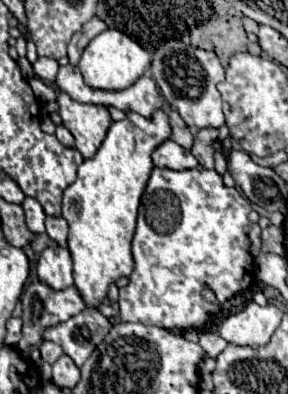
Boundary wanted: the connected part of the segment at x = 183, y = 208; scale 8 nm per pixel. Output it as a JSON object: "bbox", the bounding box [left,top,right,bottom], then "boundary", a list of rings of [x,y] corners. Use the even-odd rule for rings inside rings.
{"bbox":[109,165,253,331],"boundary":[[[201,165],[185,171],[155,167],[139,207],[133,237],[135,267],[129,285],[119,289],[119,317],[109,317],[109,321],[157,325],[169,331],[209,329],[213,317],[221,315],[223,303],[253,283],[253,257],[247,239],[249,213],[251,203],[237,187],[225,187],[215,169]],[[203,285],[215,291],[217,303],[201,297]]]}

